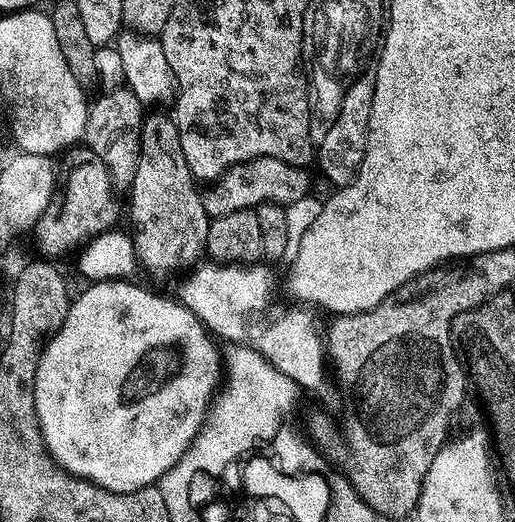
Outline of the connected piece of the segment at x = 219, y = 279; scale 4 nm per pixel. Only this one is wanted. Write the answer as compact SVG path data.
M200 264L195 267L192 273L187 275L188 283L181 288L178 293L179 301L183 302L184 307L198 320L204 324L217 339L224 338L228 342L241 341L240 329L248 322L251 314L256 314L268 302L268 293L272 290L272 278L263 270L263 265L253 264L250 266L229 266L227 264Z

